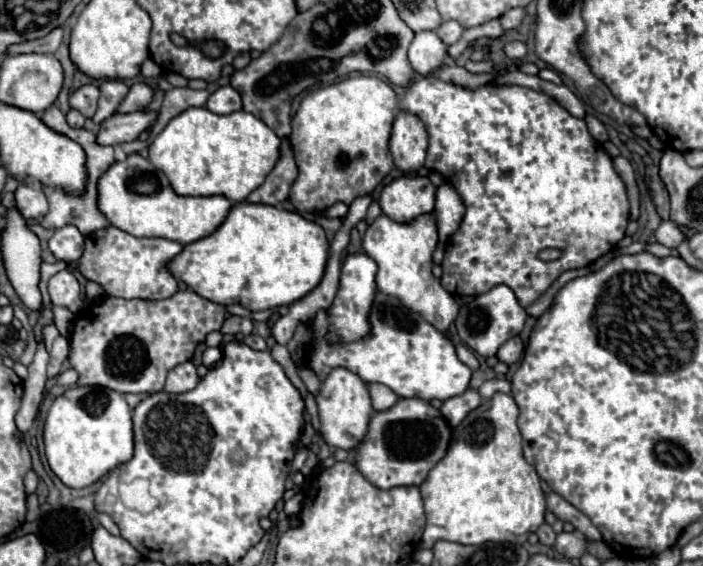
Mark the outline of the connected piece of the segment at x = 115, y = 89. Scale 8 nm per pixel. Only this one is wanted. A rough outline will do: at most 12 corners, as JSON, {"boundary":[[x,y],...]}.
{"boundary":[[116,79],[100,85],[98,111],[94,123],[102,123],[116,113],[126,97],[128,85]]}

